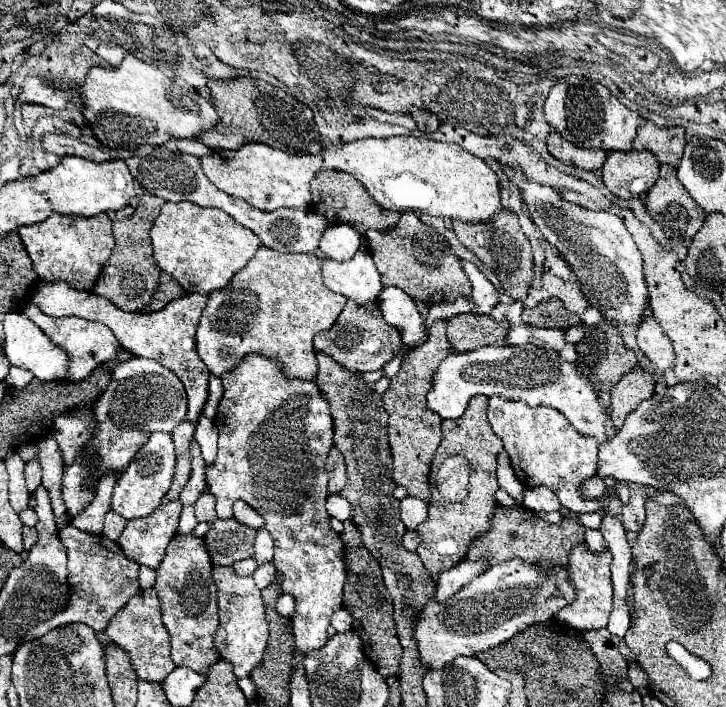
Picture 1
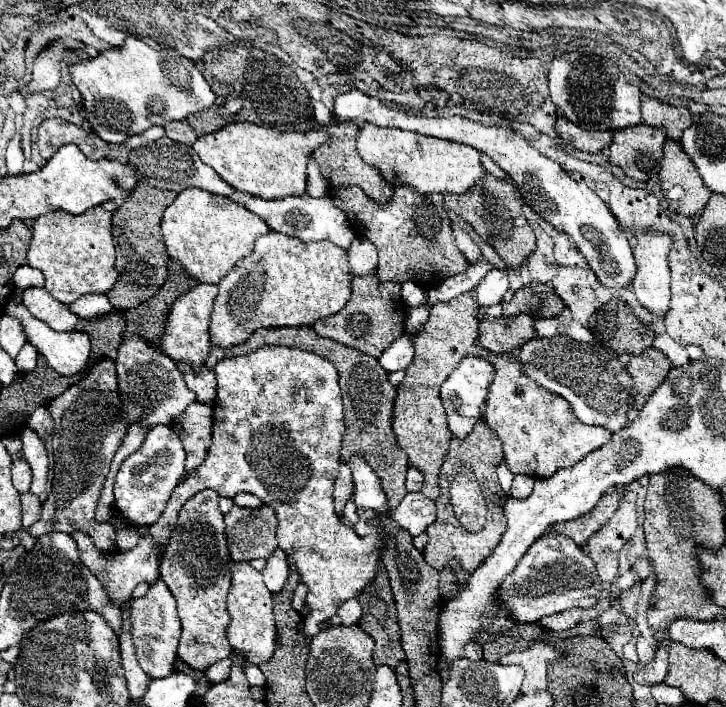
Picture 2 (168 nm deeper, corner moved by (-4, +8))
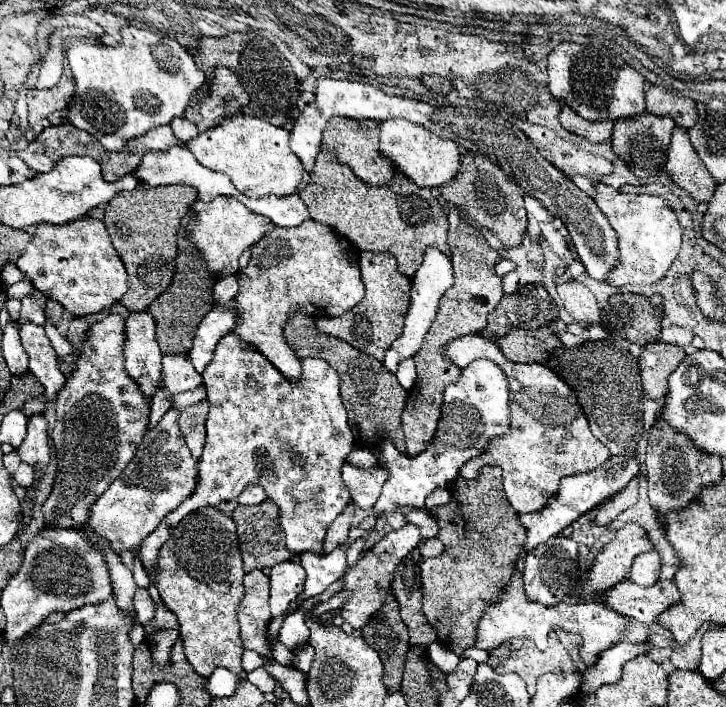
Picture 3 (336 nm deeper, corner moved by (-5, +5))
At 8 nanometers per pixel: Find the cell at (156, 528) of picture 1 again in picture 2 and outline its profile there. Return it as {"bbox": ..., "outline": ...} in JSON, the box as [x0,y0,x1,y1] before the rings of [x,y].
{"bbox":[132,579,182,677],"outline":[[[162,579],[150,585],[148,593],[142,599],[132,599],[132,641],[136,645],[138,663],[150,677],[166,677],[174,673],[180,631],[182,627],[176,611],[176,601]]]}

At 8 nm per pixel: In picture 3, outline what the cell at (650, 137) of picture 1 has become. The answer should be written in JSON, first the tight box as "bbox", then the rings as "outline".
{"bbox":[645,86,697,128],"outline":[[[645,86],[645,100],[647,100],[647,112],[655,116],[669,116],[673,118],[675,126],[681,128],[693,128],[697,122],[697,110],[695,102],[691,98],[675,96],[659,86]]]}

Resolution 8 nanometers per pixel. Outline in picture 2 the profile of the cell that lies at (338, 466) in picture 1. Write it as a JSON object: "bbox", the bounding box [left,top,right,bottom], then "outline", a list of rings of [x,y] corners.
{"bbox":[334,463,354,517],"outline":[[[340,463],[340,473],[338,473],[338,479],[334,483],[334,511],[336,511],[338,517],[342,517],[344,505],[350,499],[352,489],[354,489],[352,473],[350,473],[350,469],[348,469],[346,463]]]}

